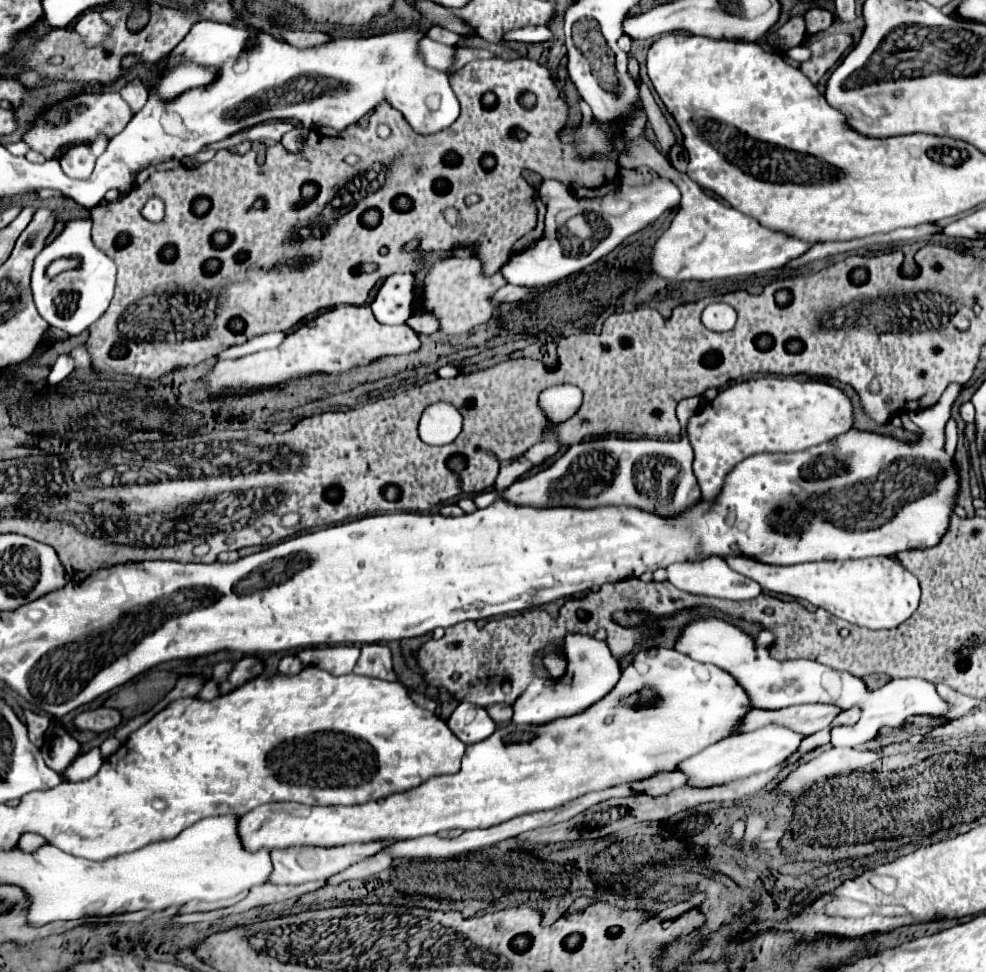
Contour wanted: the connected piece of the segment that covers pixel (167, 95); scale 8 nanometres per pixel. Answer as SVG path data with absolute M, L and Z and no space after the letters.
M186 62L178 66L174 72L170 72L168 76L156 76L152 80L152 88L158 88L158 96L162 100L170 100L190 88L208 86L210 82L216 80L216 76L218 70L214 68L202 68L202 66L194 66L192 62Z

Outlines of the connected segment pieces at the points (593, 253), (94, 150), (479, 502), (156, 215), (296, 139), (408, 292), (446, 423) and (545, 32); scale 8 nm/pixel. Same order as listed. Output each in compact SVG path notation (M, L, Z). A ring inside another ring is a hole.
M656 178L646 186L618 186L614 192L608 192L602 198L578 198L558 180L544 180L538 190L540 200L546 206L546 228L542 238L536 242L534 250L512 254L512 258L504 264L502 274L510 284L520 286L546 286L554 284L574 272L584 270L594 264L602 256L610 254L618 244L622 244L628 236L640 232L648 224L656 222L666 210L672 210L680 204L680 190L666 178ZM574 216L592 216L594 224L590 226L592 238L572 236L566 228L568 220Z
M98 138L92 144L70 146L68 152L60 158L60 166L66 176L90 176L94 170L94 162L106 150L108 138Z
M490 490L490 492L476 494L472 500L474 500L476 508L486 508L486 506L490 506L492 502L496 502L498 498L500 498L500 490Z
M158 198L148 200L148 204L142 208L142 216L150 222L160 222L164 218L164 202Z
M294 128L294 130L290 130L290 132L286 132L286 134L282 136L280 144L282 144L288 152L298 154L298 152L302 152L302 146L304 146L304 132L302 132L300 128Z
M392 274L380 286L370 308L382 324L404 324L412 314L414 278L412 274Z
M448 402L428 406L418 426L418 434L426 444L450 444L460 434L460 430L462 416Z
M528 26L528 28L512 30L504 36L504 40L516 40L516 42L544 42L550 38L552 32L548 30L548 26Z

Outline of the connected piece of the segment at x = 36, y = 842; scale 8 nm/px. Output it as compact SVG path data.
M24 834L18 842L18 848L22 852L32 852L32 850L38 850L38 846L46 846L46 838L40 838L40 834Z

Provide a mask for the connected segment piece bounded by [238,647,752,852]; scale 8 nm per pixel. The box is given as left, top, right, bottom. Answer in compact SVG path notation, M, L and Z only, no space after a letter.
M642 648L634 656L634 662L622 672L616 688L594 706L576 716L558 718L540 726L500 726L486 740L466 748L462 768L456 774L434 776L408 792L392 794L358 806L306 806L296 802L264 804L240 816L238 836L242 838L242 846L246 846L250 852L272 852L276 848L290 846L332 848L376 840L410 840L452 828L490 828L528 812L562 806L564 802L574 800L586 792L604 790L630 780L642 780L660 770L672 772L684 758L730 736L750 706L752 704L740 684L718 666L696 662L686 654L670 648Z

